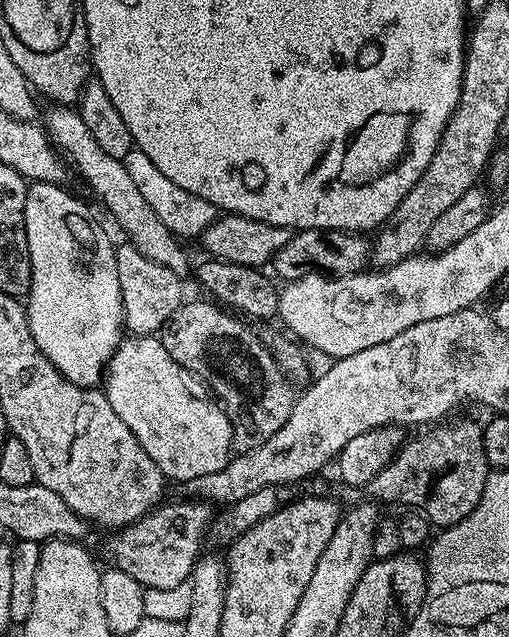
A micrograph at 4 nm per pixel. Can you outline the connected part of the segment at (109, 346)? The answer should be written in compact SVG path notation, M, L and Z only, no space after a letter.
M30 183L28 188L27 201L24 205L24 225L27 227L28 251L31 253L32 263L31 287L24 303L28 325L32 329L32 335L36 337L36 345L42 350L44 357L48 357L48 361L52 361L52 365L56 365L56 369L60 369L60 373L65 379L81 387L97 388L103 382L106 366L109 365L114 350L118 348L118 344L124 338L120 277L116 277L116 257L114 256L116 243L106 236L105 229L94 220L93 213L76 196L69 195L65 191L67 189L65 186L57 183Z

